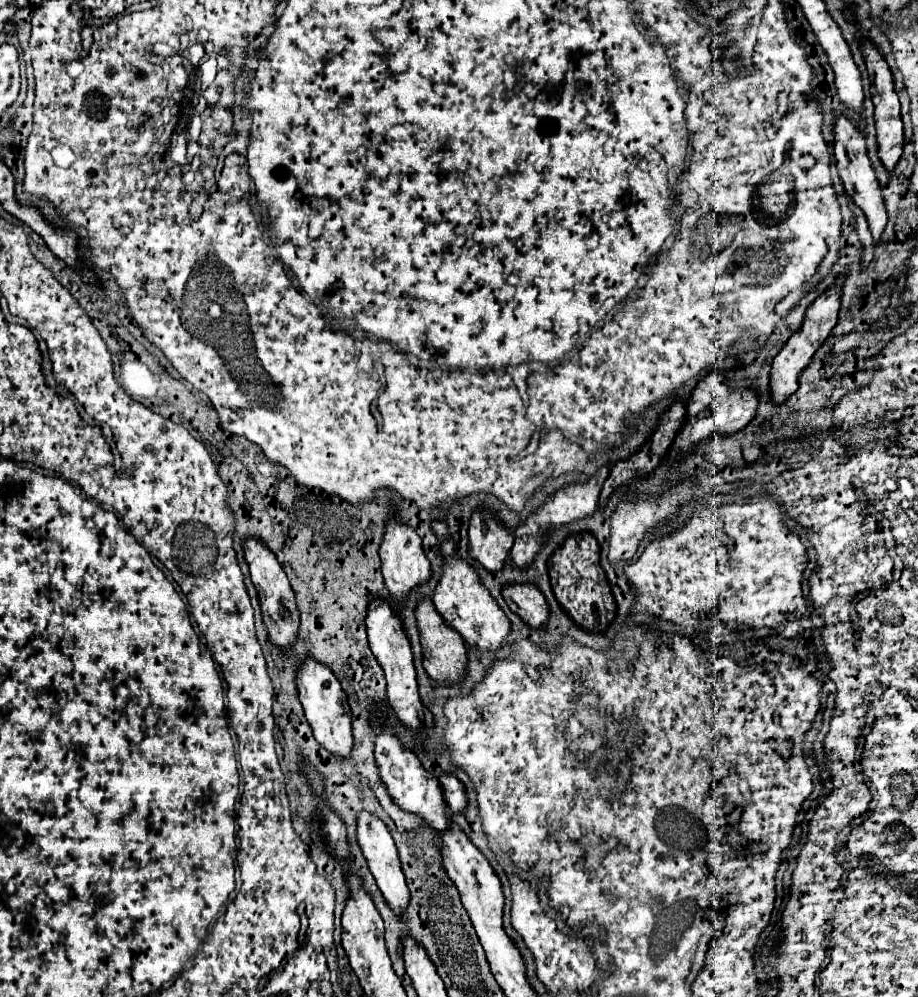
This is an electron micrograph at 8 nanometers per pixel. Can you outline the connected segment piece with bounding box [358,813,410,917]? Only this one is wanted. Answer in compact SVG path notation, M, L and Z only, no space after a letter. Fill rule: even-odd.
M360 813L358 815L358 843L364 851L364 857L368 861L368 867L388 903L388 907L392 909L392 913L396 913L398 917L404 915L404 911L408 909L408 903L410 903L410 891L406 887L406 879L404 879L404 873L400 869L400 859L398 859L398 851L396 851L396 845L386 829L384 823L380 823L380 819L376 819L374 815L368 815L368 813Z

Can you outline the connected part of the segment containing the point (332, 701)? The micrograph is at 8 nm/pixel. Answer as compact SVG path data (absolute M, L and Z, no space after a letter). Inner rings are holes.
M306 659L306 663L298 671L298 695L304 707L306 719L314 731L318 743L328 751L342 759L350 759L354 751L354 737L352 737L352 711L334 673L314 659Z

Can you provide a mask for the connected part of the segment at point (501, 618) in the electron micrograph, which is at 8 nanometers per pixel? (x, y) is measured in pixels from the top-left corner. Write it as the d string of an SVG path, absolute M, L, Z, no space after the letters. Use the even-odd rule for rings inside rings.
M436 521L432 523L432 529L434 533L442 539L440 543L440 549L446 557L446 563L444 563L444 571L442 571L442 579L434 591L434 605L436 605L436 611L442 615L444 623L448 627L452 627L468 647L476 647L480 651L500 651L506 637L510 635L512 631L512 623L508 621L508 617L504 615L504 611L498 607L498 603L492 599L492 595L482 587L476 571L460 561L456 555L454 555L454 543L448 541L448 529L442 521Z

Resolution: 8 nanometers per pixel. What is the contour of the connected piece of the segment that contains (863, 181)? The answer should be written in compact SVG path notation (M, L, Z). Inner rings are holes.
M838 117L836 119L836 129L834 129L834 155L836 155L838 175L840 175L840 179L844 183L846 193L864 211L874 241L880 241L880 235L882 235L882 231L884 231L884 227L888 223L888 213L886 213L882 189L880 189L880 183L876 181L874 169L872 169L870 159L866 155L866 143L864 143L864 139L860 139L860 135L856 135L856 127L852 127L852 121L846 119L846 117Z

